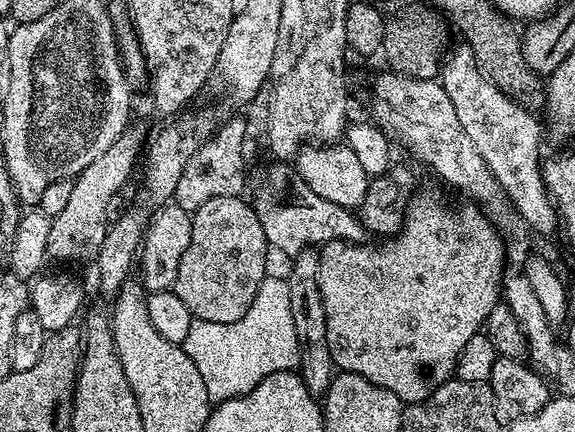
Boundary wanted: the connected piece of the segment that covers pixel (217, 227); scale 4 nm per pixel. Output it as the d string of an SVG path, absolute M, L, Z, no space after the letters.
M240 196L226 198L210 198L210 202L202 202L198 210L191 213L192 229L190 230L190 246L186 246L186 254L182 254L182 263L178 266L175 292L182 302L186 302L186 310L197 320L229 324L238 322L246 310L254 302L254 294L258 294L258 286L262 286L268 268L268 252L270 245L262 230L262 222L258 218L255 207L248 204Z

